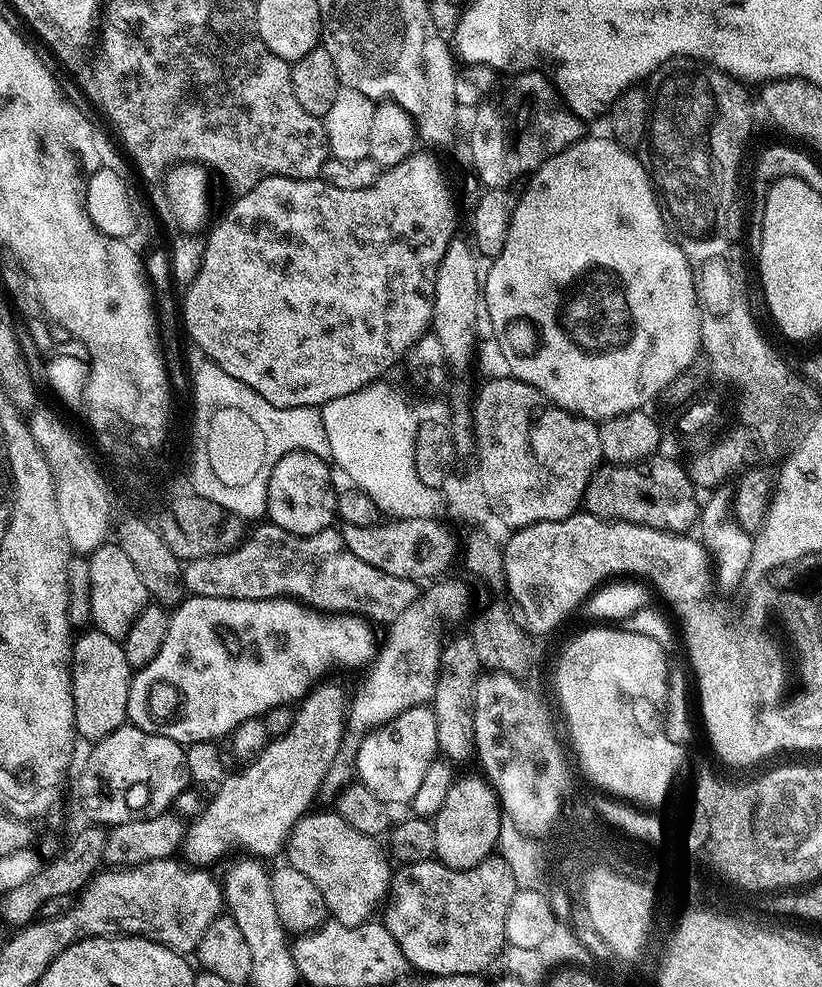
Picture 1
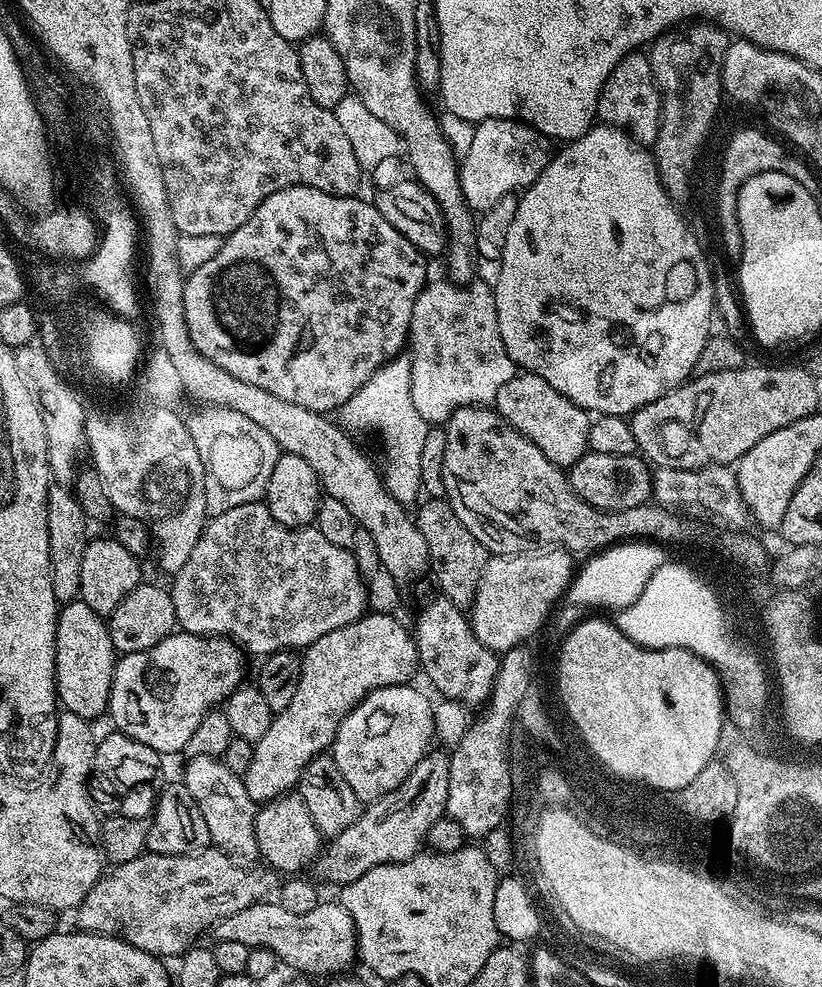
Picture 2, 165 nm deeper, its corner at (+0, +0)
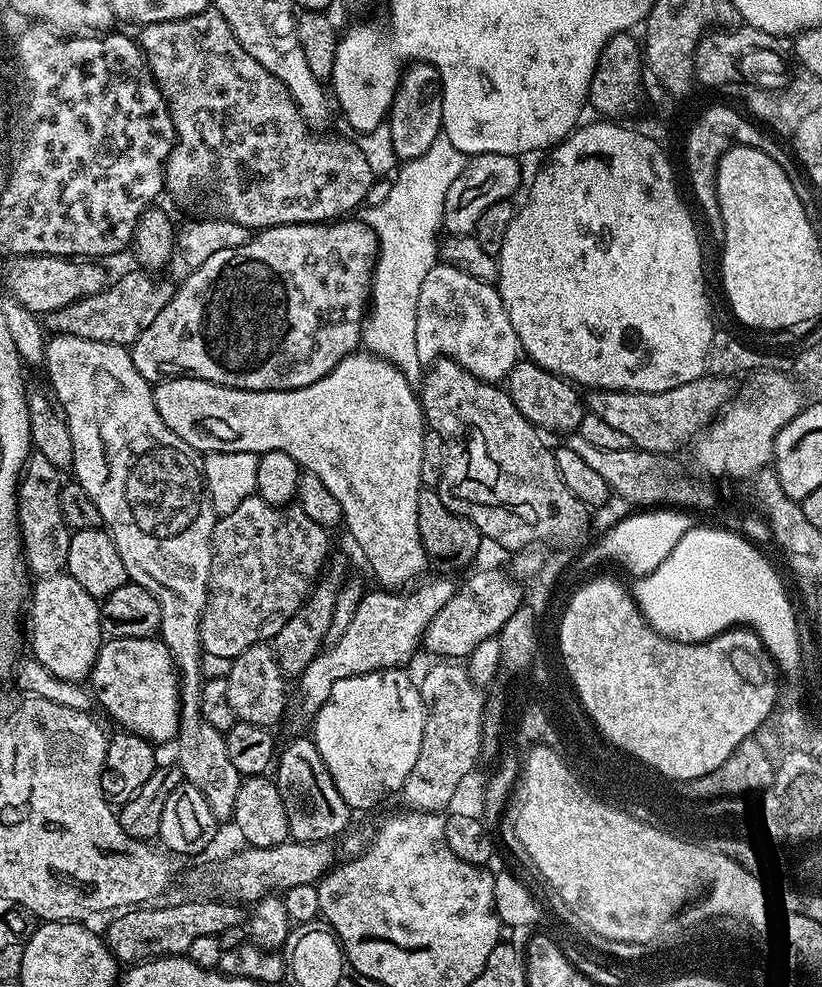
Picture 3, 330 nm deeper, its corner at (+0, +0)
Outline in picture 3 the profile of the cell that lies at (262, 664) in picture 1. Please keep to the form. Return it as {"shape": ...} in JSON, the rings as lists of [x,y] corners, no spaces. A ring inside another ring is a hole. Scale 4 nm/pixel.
{"shape":[[[151,636],[142,638],[108,638],[98,650],[98,656],[92,667],[90,691],[97,705],[101,704],[120,726],[135,736],[153,745],[161,746],[175,741],[180,730],[180,678],[176,674],[176,663],[164,641]]]}

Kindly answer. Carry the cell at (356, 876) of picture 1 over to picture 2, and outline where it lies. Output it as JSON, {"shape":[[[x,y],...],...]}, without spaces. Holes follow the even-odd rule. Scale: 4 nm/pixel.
{"shape":[[[285,794],[277,800],[261,803],[256,809],[254,836],[258,838],[258,856],[267,867],[283,874],[300,874],[316,863],[322,851],[322,837],[318,826],[314,826],[314,818],[310,818],[310,810],[306,810],[306,802],[298,794]]]}

